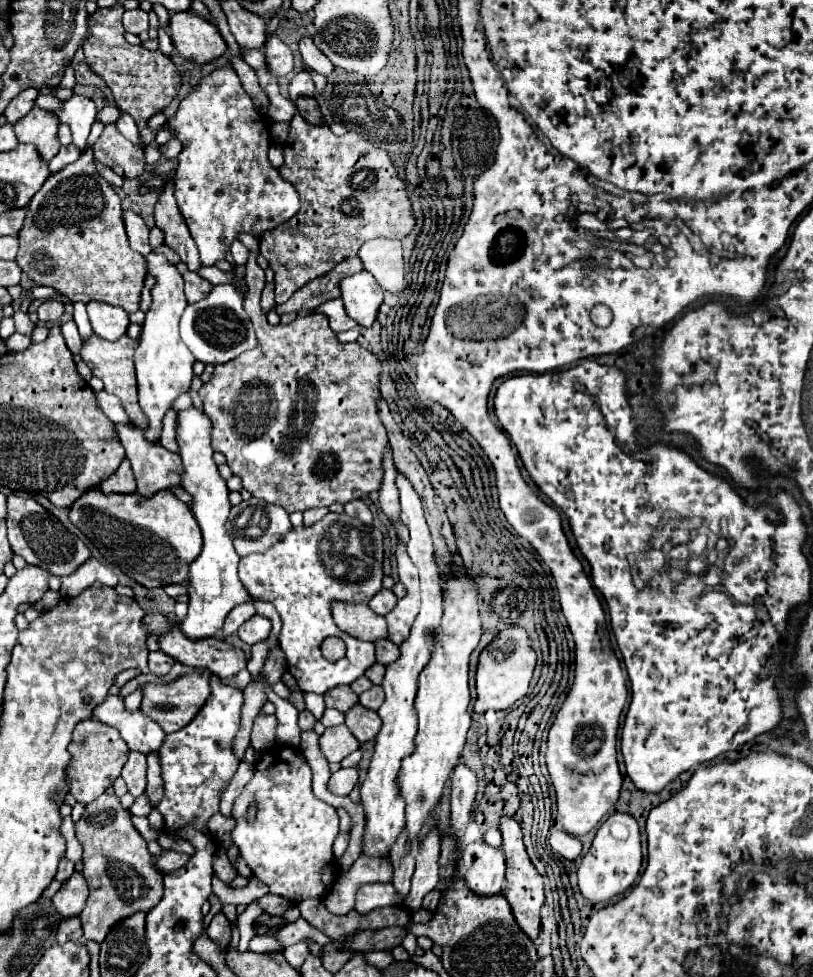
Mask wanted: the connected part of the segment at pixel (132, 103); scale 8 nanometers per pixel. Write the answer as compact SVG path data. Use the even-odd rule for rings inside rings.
M114 4L112 8L98 8L94 14L88 16L90 38L84 42L84 54L90 68L96 74L100 74L104 82L110 86L116 106L136 120L142 140L150 144L156 138L156 132L148 130L146 122L150 120L150 116L158 114L162 108L166 108L172 102L182 82L180 74L176 76L176 66L166 54L150 52L142 46L132 46L124 40L122 14L124 14L122 4Z

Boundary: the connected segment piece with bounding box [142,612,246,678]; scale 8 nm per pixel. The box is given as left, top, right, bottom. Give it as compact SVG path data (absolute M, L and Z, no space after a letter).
M150 612L150 614L146 614L142 624L148 630L148 634L158 634L158 644L160 644L162 652L166 652L174 660L178 660L178 662L182 662L182 664L186 664L190 668L208 668L212 674L216 674L220 678L232 678L242 668L246 668L246 658L244 658L244 652L240 648L230 646L230 644L226 644L224 640L218 640L218 638L188 640L180 632L180 624L176 620L172 620L170 616L162 614L162 612Z

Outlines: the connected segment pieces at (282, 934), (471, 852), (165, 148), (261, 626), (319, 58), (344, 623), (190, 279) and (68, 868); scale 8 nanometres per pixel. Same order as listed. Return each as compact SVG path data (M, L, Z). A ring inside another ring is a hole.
M300 918L298 922L292 922L292 924L286 924L284 928L278 928L278 930L272 930L272 928L268 928L268 926L264 926L264 924L252 924L252 928L254 928L254 932L258 934L258 936L274 936L278 942L280 942L280 946L292 946L292 944L296 944L296 942L300 942L300 940L304 940L304 938L314 938L314 942L318 942L320 946L322 944L326 944L330 938L324 934L324 932L320 932L318 928L314 928L314 926L310 926L304 918Z
M472 842L462 850L460 872L476 894L496 894L504 888L504 854L486 842Z
M172 138L170 142L166 142L166 144L160 146L160 154L162 154L162 158L166 158L166 160L174 160L180 150L182 150L182 144L180 144L178 140L174 140L174 138Z
M254 614L252 620L246 620L240 630L238 630L238 636L242 642L246 644L256 644L260 640L266 640L268 634L270 634L270 628L272 628L272 622L266 618L266 616L260 616L260 614Z
M304 36L304 38L298 42L298 46L300 46L302 60L304 60L312 70L316 70L316 72L320 72L320 74L328 74L328 72L334 68L332 62L314 46L314 42L312 42L310 36Z
M332 602L332 616L340 630L356 636L358 640L380 640L386 638L386 620L372 612L366 604Z
M186 272L186 274L184 274L184 282L186 282L184 292L186 292L186 300L188 300L188 304L202 300L202 298L214 288L208 280L200 278L196 272Z
M62 858L62 860L60 860L60 864L58 864L58 872L56 872L56 880L58 880L60 884L64 884L64 880L68 880L68 876L72 876L72 872L74 872L74 864Z

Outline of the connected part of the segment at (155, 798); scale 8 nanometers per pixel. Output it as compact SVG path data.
M146 754L148 758L148 786L146 786L146 794L150 798L150 802L156 806L162 798L162 778L160 778L160 760L158 754Z

